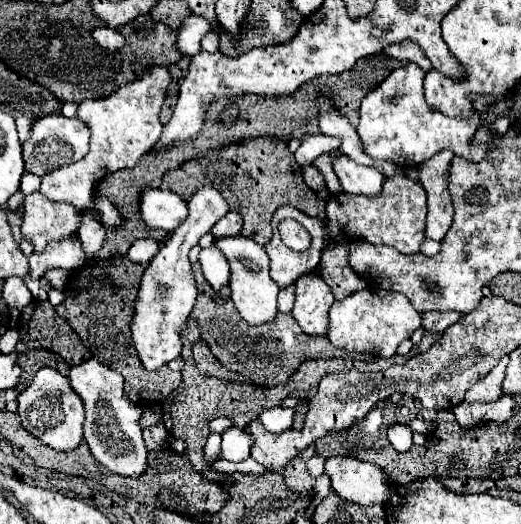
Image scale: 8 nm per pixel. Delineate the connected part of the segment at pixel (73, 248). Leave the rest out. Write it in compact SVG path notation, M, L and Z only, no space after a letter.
M63 238L53 240L47 244L47 248L41 254L33 254L29 258L31 264L31 278L39 280L45 270L49 268L63 268L63 270L77 270L85 264L85 252L81 248L81 240L75 238Z

